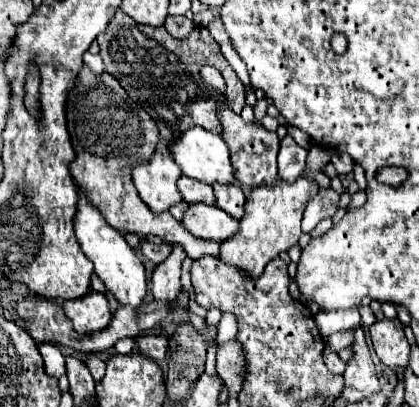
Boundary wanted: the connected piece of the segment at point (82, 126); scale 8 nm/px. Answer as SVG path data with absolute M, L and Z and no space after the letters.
M84 65L74 81L74 87L68 91L66 123L76 153L76 159L70 163L70 173L114 229L120 233L136 233L140 237L158 235L164 243L180 245L192 261L204 255L220 257L220 243L190 235L168 211L154 213L140 199L130 171L134 165L148 161L154 153L158 145L158 127L152 117L128 97L114 77L110 77L106 71L100 75L90 73L90 69Z

